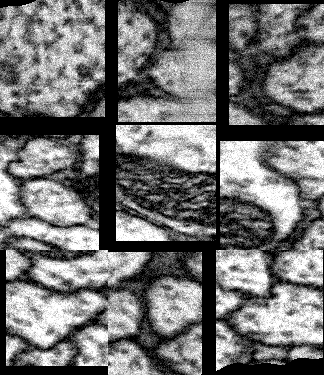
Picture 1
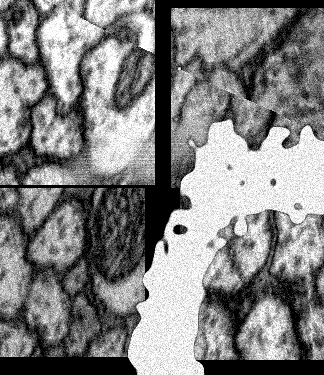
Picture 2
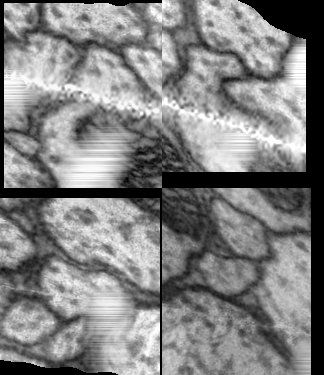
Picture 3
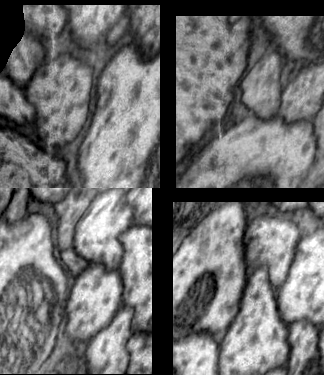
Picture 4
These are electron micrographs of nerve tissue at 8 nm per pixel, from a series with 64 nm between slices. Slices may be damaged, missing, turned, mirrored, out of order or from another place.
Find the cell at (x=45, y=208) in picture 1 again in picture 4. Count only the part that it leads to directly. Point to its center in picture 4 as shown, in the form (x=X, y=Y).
(x=300, y=99)

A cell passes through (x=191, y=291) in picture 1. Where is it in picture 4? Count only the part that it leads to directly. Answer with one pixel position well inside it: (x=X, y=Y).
(x=107, y=360)

